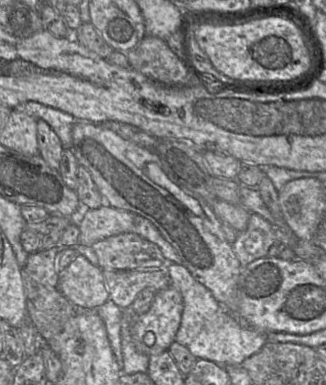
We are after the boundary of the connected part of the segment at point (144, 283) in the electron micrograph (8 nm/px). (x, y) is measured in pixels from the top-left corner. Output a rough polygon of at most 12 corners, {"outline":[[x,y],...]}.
{"outline":[[165,269],[103,271],[109,300],[129,307],[171,285]]}

